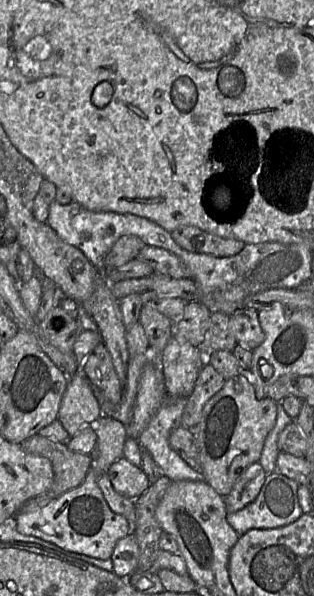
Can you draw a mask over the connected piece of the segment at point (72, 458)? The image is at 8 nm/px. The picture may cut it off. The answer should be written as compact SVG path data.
M39 434L28 438L21 446L27 453L47 458L54 472L51 488L25 503L21 508L25 512L40 509L62 494L80 486L92 467L92 456L73 452L66 443Z

